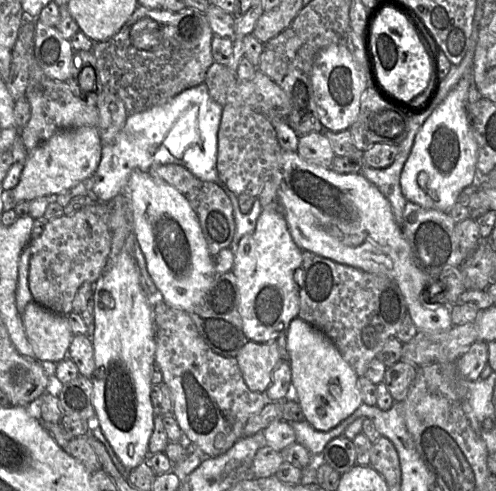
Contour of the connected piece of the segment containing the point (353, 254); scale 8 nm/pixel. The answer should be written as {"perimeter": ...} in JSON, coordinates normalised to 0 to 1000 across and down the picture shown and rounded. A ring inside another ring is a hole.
{"perimeter":[[[571,305],[563,344],[560,397],[569,434],[605,507],[683,538],[792,566],[843,676],[885,678],[913,664],[903,623],[863,609],[861,578],[871,564],[835,540],[825,497],[794,446],[788,418],[752,373],[726,352],[685,354],[667,342],[621,332],[599,308]]]}

